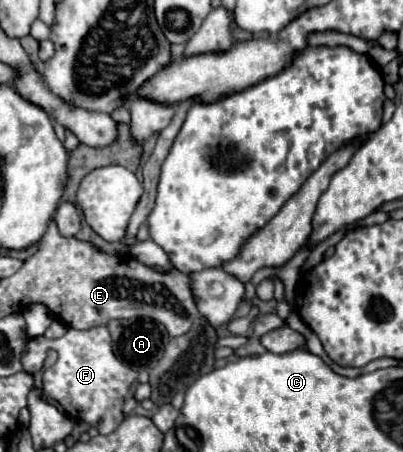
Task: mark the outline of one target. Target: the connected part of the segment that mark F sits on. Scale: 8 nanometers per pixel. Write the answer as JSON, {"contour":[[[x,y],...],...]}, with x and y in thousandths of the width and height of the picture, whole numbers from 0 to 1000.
{"contour":[[[246,719],[211,732],[166,728],[166,737],[146,750],[117,750],[107,741],[72,750],[52,790],[57,816],[67,825],[107,816],[122,772],[141,777],[141,799],[107,821],[107,883],[146,892],[171,923],[236,940],[246,958],[270,958],[275,949],[285,949],[305,931],[305,883],[325,847],[335,847],[340,821],[330,821],[280,785],[266,723]]]}

